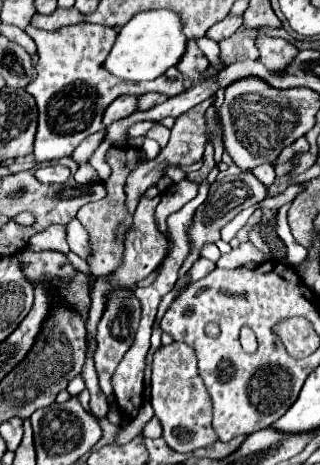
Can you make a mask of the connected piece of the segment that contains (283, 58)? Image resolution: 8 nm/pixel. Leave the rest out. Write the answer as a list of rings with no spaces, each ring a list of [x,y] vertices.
[[[258,35],[256,47],[260,51],[260,61],[270,71],[282,71],[286,65],[292,63],[294,55],[298,53],[298,49],[292,43],[280,37],[270,37],[270,35]]]

